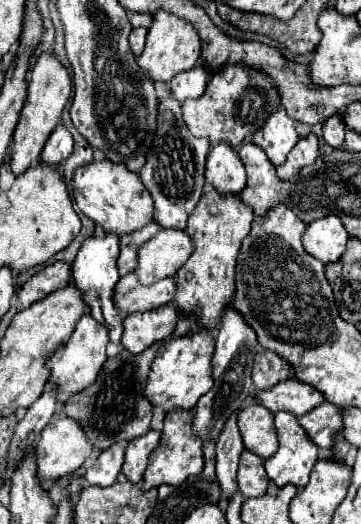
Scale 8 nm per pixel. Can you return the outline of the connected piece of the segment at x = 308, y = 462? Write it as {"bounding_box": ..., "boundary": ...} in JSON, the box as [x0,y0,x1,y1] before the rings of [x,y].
{"bounding_box":[264,411,318,491],"boundary":[[[278,411],[276,413],[276,431],[278,431],[280,447],[272,457],[268,457],[264,461],[266,473],[278,487],[282,487],[286,483],[292,483],[300,491],[300,489],[306,487],[306,483],[310,479],[310,471],[312,471],[312,467],[314,467],[314,463],[318,459],[318,447],[310,441],[308,433],[302,429],[302,425],[298,423],[298,417],[294,413],[290,413],[290,411]]]}

